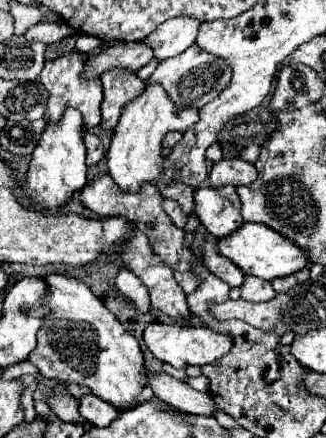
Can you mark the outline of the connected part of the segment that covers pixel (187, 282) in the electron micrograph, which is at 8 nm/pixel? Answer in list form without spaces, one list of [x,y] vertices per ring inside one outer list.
[[[193,271],[175,273],[175,279],[177,279],[177,283],[179,283],[183,289],[187,289],[187,293],[193,293],[193,291],[199,287],[199,279],[197,279],[197,275],[195,275]]]

